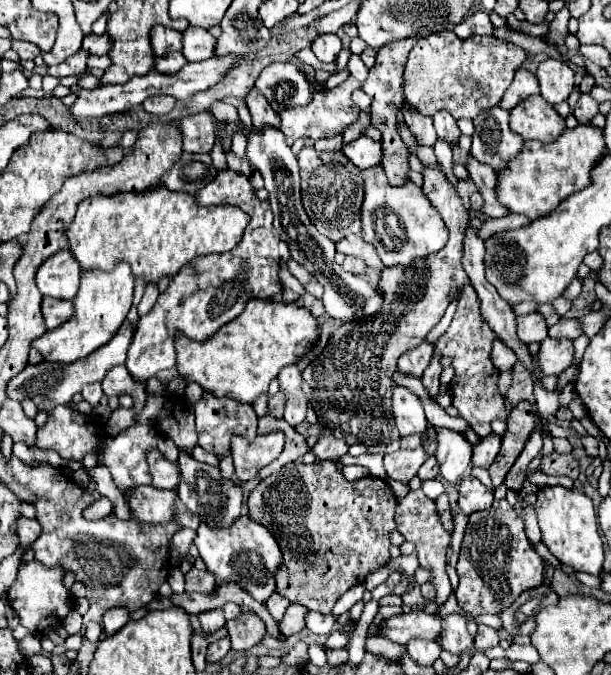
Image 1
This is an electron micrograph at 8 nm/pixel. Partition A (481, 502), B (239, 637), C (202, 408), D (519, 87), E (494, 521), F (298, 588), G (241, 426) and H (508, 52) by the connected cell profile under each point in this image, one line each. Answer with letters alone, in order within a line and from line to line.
A
B
C G
D
E
F
H

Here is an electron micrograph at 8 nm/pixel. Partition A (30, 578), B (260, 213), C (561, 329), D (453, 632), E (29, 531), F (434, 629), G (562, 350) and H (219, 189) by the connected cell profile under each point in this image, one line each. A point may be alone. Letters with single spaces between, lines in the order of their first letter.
A
B H
C
D
E
F
G

